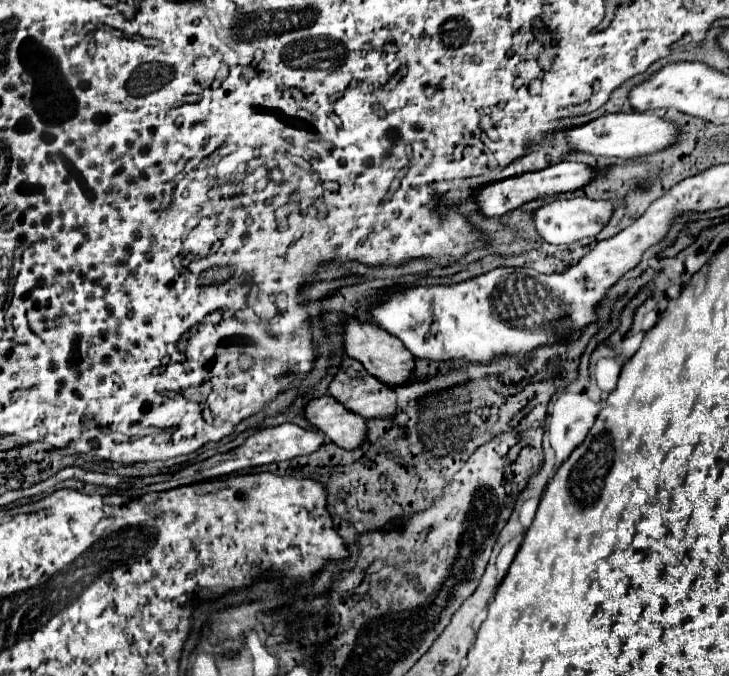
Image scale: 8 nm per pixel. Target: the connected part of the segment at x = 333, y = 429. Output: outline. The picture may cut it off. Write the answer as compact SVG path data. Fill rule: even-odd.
M332 396L312 400L306 406L306 418L344 450L360 448L366 440L366 420L346 410Z

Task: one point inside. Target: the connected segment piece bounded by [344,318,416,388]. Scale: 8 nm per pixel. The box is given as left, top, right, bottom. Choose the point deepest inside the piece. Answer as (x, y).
(385, 357)

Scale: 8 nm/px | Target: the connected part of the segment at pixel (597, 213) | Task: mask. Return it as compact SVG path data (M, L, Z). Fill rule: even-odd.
M570 198L570 200L554 200L552 204L544 204L534 212L534 224L540 236L550 244L572 244L588 236L596 236L612 218L614 204L610 200L590 200L590 198Z

